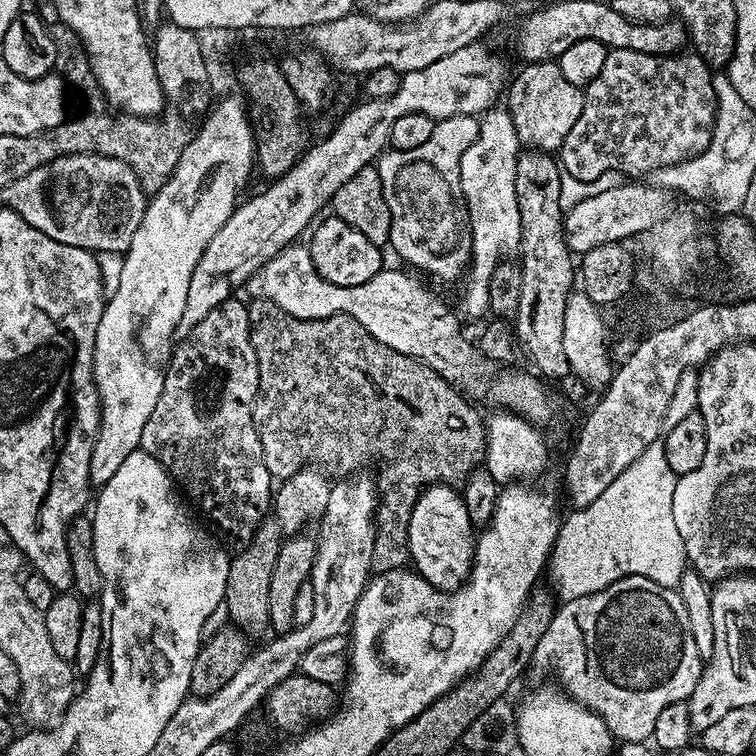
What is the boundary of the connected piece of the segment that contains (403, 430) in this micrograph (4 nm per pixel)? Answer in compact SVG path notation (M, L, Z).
M256 298L248 304L248 325L250 326L250 334L252 335L252 345L256 351L256 361L258 362L258 374L260 375L260 390L256 393L256 402L252 406L252 417L256 423L258 430L258 438L262 442L262 458L266 470L270 470L273 481L283 482L289 480L291 476L297 472L299 468L305 466L323 466L328 460L336 458L336 454L340 450L340 442L336 446L336 436L340 436L346 426L346 410L374 410L370 412L370 422L374 420L386 420L384 422L384 436L388 440L388 444L384 444L386 448L385 462L392 468L392 460L396 460L396 456L400 456L400 464L396 464L396 472L388 472L386 474L378 474L378 476L390 476L390 480L378 480L379 487L382 491L378 496L376 505L376 541L374 542L374 550L372 551L372 563L381 572L388 572L392 568L405 567L408 555L408 518L412 513L412 507L416 504L416 498L421 491L430 484L451 484L459 485L465 481L469 474L474 471L484 459L484 425L485 421L480 420L480 416L467 404L469 401L453 385L447 380L442 379L437 372L434 371L429 364L423 364L421 360L416 360L413 356L406 354L398 354L398 350L390 350L390 346L386 346L382 342L378 342L366 330L366 326L362 326L354 318L349 316L331 316L325 320L303 320L302 318L294 318L290 314L286 314L286 310L282 310L278 306L274 306L274 302L263 298Z

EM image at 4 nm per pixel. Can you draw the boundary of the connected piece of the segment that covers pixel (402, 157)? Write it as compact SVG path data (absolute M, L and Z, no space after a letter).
M455 116L454 118L438 120L434 126L434 134L430 134L430 139L425 144L418 146L414 150L398 150L397 148L389 147L380 153L380 158L374 165L382 178L382 190L384 191L384 197L388 203L390 218L392 219L390 248L393 248L406 263L413 264L414 267L421 268L422 271L429 272L432 276L441 276L444 280L459 281L467 269L468 261L472 259L472 227L468 224L468 205L465 204L464 195L460 189L460 167L462 166L462 154L466 154L466 150L470 150L474 138L478 138L479 133L480 121L474 116Z

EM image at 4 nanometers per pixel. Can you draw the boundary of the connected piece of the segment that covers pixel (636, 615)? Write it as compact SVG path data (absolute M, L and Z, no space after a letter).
M623 576L610 586L582 598L565 600L552 614L546 634L536 643L531 658L533 665L556 672L559 687L591 712L596 712L610 730L612 737L620 736L623 724L651 726L658 714L674 702L685 702L698 686L705 661L694 646L684 615L684 603L676 588L667 588L650 578Z

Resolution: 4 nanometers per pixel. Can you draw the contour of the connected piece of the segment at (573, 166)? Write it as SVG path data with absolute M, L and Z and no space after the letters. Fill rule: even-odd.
M611 49L598 78L584 89L582 114L578 114L578 122L574 122L570 134L566 134L566 142L558 149L561 169L586 181L598 179L608 171L620 171L625 178L644 178L658 167L682 163L705 151L710 145L716 118L714 72L700 56L684 55L655 56L638 50Z

